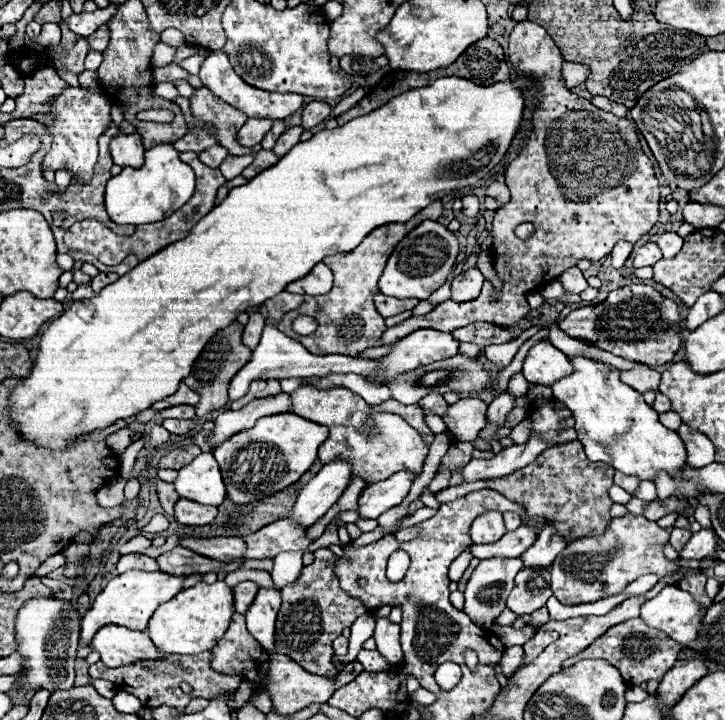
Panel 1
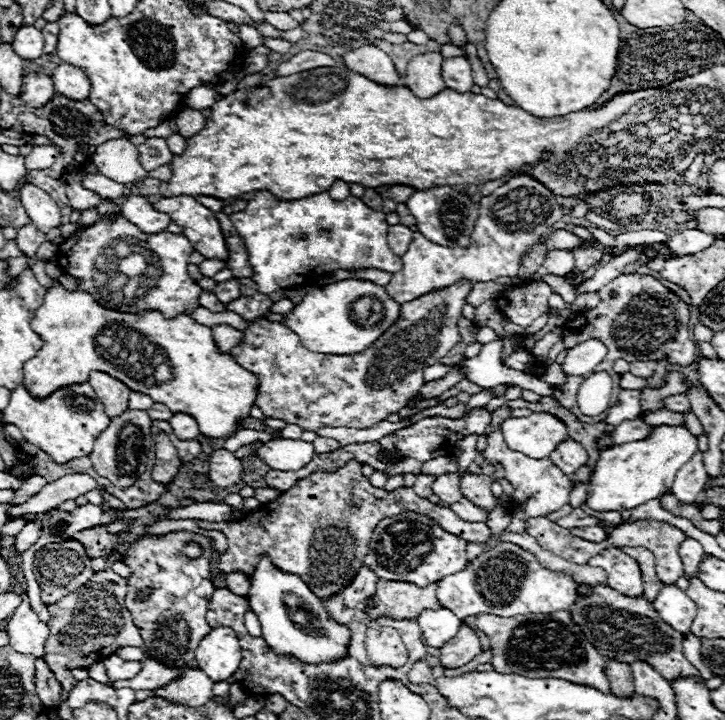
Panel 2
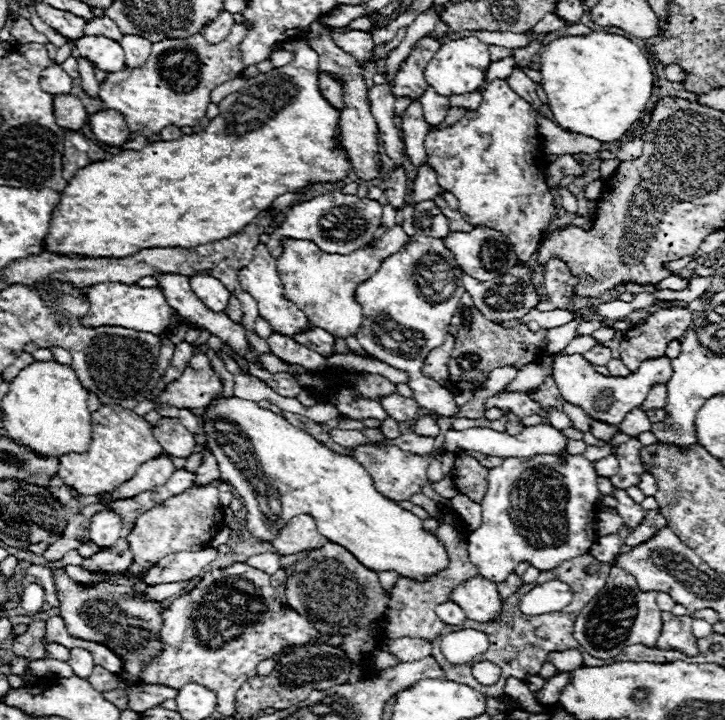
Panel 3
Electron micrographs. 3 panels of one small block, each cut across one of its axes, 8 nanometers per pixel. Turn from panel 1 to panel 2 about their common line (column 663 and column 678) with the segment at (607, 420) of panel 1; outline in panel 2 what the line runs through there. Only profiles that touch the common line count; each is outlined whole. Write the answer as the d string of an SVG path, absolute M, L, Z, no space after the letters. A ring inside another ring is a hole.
M654 426L648 438L628 442L624 446L612 446L602 452L596 474L588 484L572 484L570 506L578 508L588 500L594 510L632 510L648 500L666 494L678 474L678 470L698 452L698 438L686 426Z

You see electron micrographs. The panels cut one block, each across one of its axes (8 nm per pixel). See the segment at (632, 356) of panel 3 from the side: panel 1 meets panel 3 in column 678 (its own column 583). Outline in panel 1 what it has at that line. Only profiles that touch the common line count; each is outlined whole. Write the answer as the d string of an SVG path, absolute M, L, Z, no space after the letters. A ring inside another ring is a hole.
M630 284L612 290L608 298L596 306L584 306L568 314L560 324L560 330L572 338L584 338L592 346L608 350L626 360L642 362L648 366L662 366L672 360L672 354L680 348L680 306L652 286Z

